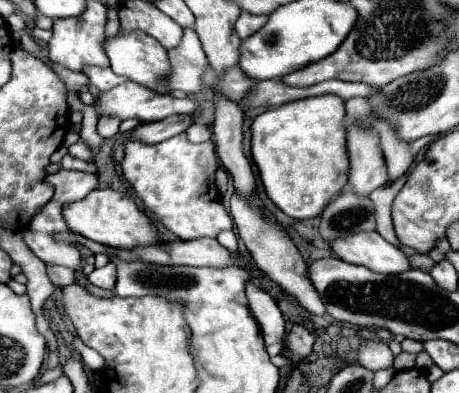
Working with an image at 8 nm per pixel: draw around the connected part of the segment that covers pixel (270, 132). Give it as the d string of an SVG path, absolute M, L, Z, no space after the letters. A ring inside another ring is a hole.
M321 95L313 99L301 99L297 103L287 103L285 107L269 109L255 117L251 125L251 155L259 167L261 181L265 185L267 197L293 219L311 219L321 215L321 211L335 199L349 181L349 155L345 143L345 103L333 99L333 95Z

